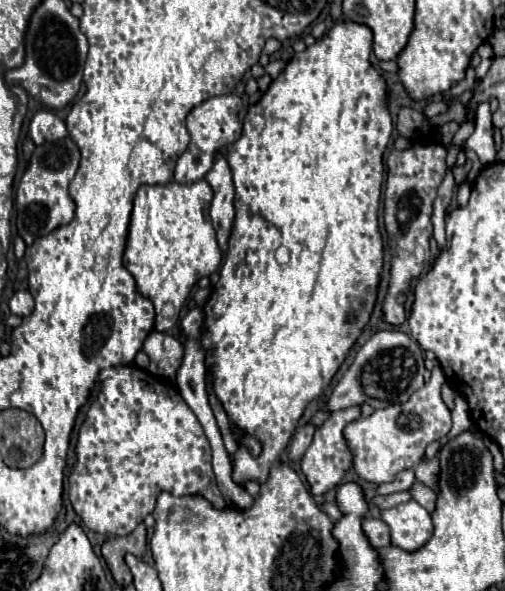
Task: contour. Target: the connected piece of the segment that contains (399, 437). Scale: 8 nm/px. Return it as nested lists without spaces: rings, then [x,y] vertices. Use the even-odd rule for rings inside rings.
[[[439,366],[431,370],[431,380],[419,388],[405,404],[395,404],[383,410],[375,410],[367,418],[357,418],[349,422],[343,430],[347,446],[353,454],[355,472],[373,484],[393,482],[401,470],[415,468],[423,454],[425,446],[433,440],[441,440],[451,430],[451,412],[441,400],[441,384],[445,376]]]

